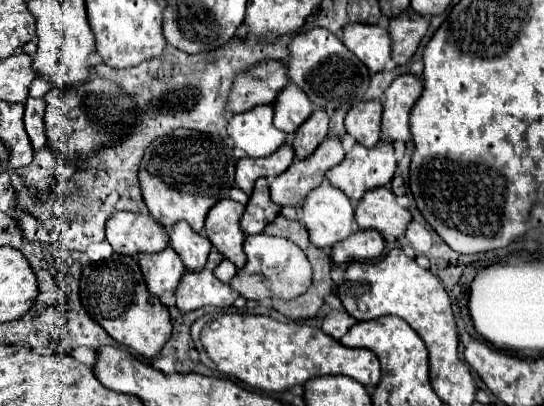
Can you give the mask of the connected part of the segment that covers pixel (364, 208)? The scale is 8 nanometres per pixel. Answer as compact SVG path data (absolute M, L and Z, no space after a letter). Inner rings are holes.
M388 186L380 190L368 190L364 198L356 204L354 220L358 230L378 230L382 236L400 238L406 232L408 222L412 220L410 212L396 202L396 196Z

